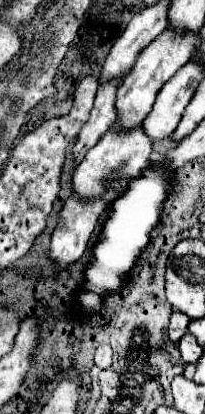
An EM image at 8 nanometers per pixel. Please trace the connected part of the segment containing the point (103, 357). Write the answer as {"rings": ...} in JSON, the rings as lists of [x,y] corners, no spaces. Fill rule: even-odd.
{"rings":[[[108,344],[100,346],[100,348],[96,350],[96,358],[94,358],[94,362],[96,362],[96,366],[98,366],[100,370],[110,368],[110,366],[112,366],[112,348],[110,348]]]}

